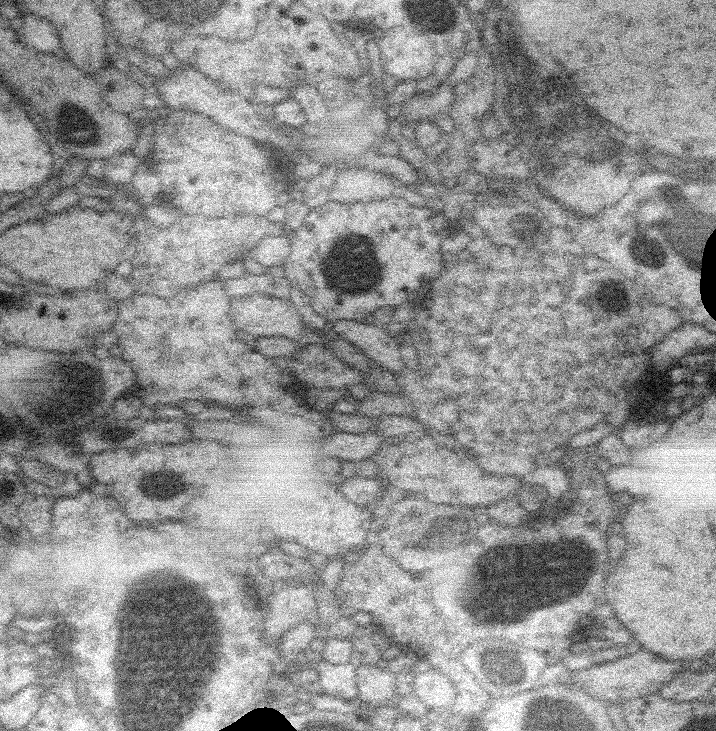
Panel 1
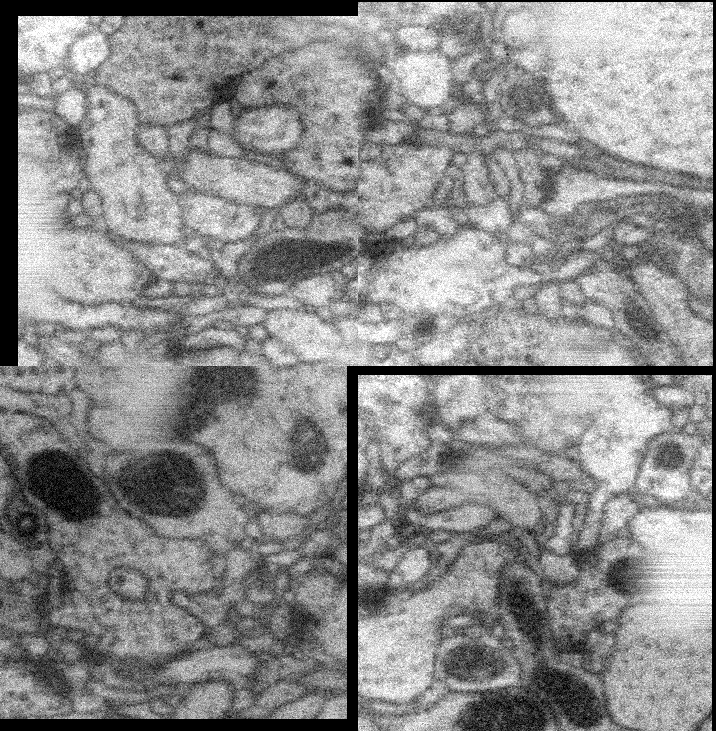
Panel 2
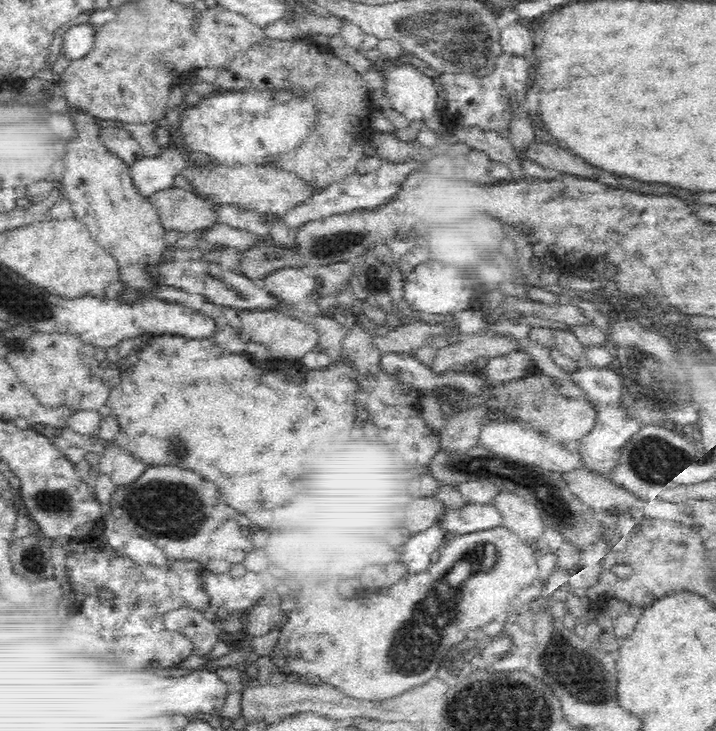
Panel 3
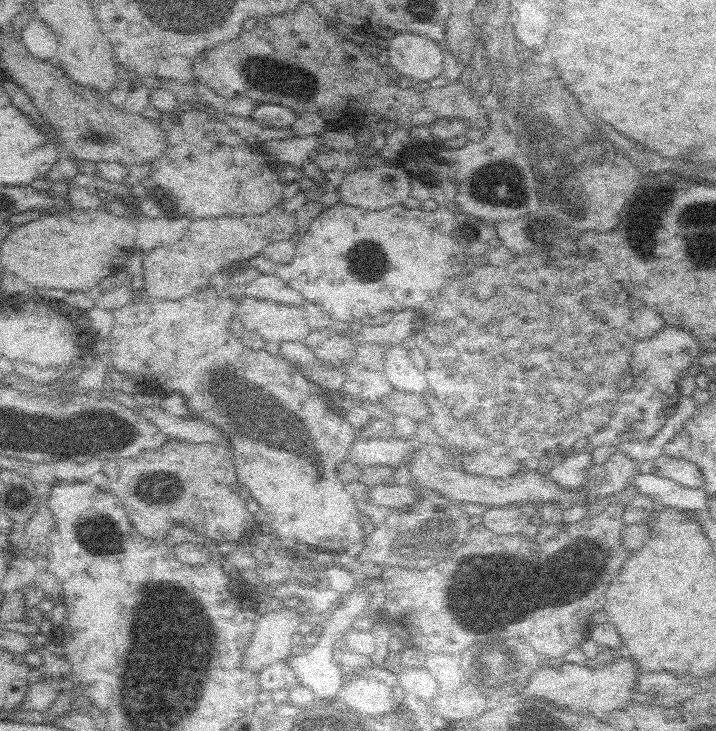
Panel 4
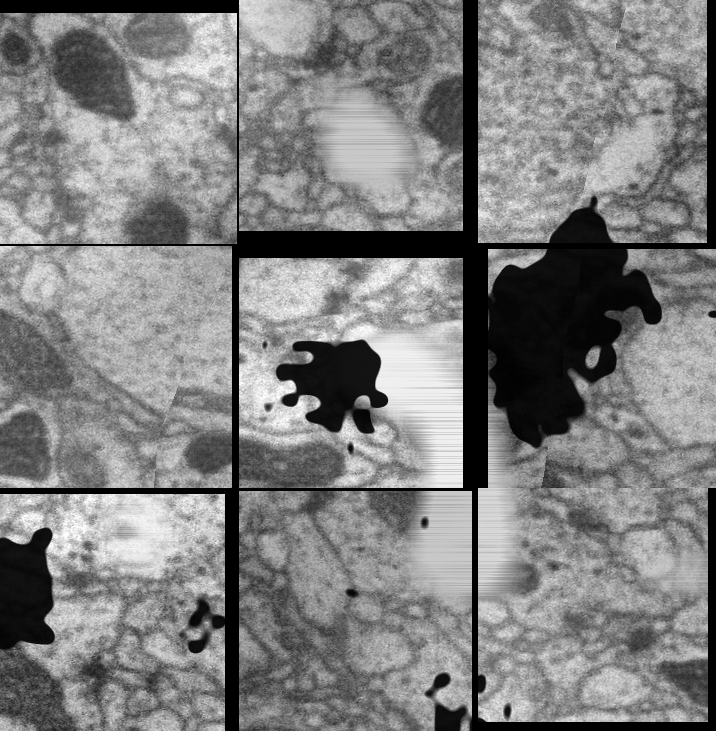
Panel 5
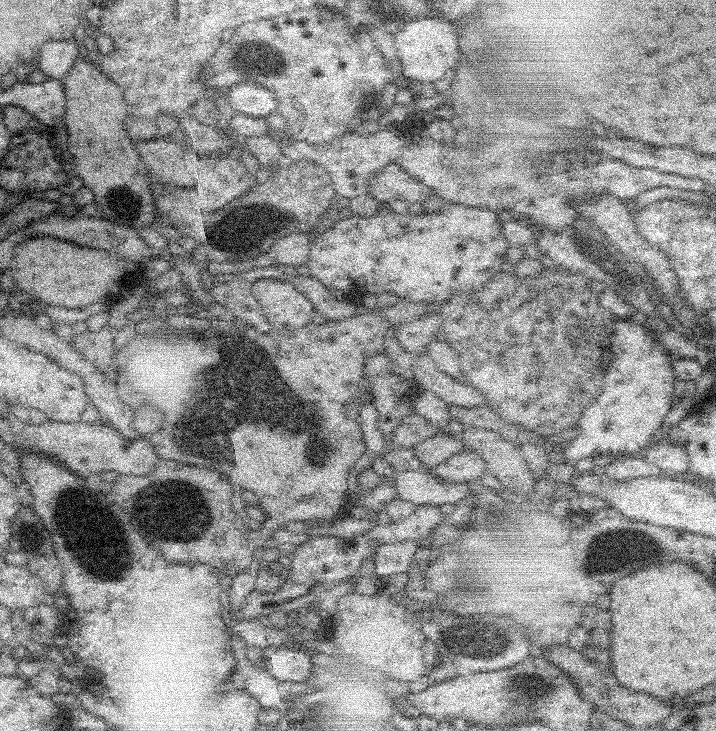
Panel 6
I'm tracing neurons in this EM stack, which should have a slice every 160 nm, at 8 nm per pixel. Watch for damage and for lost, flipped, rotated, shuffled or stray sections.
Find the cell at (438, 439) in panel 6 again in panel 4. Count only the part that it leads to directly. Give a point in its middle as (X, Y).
(394, 452)

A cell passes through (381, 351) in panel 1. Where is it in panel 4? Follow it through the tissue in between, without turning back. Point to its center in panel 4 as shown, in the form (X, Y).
(401, 373)

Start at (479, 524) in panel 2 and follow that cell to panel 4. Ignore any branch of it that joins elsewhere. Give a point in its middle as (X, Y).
(394, 497)

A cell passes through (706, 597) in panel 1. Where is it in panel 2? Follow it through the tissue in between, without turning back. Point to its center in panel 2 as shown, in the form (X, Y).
(669, 671)

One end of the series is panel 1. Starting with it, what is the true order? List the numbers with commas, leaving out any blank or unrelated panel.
1, 4, 5, 6, 2, 3

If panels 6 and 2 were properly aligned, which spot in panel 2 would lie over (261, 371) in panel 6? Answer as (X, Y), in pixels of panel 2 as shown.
(253, 374)

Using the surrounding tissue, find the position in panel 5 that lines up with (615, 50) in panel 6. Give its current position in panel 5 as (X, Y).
(129, 327)

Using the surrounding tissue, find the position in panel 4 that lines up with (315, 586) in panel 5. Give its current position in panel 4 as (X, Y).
(87, 80)

